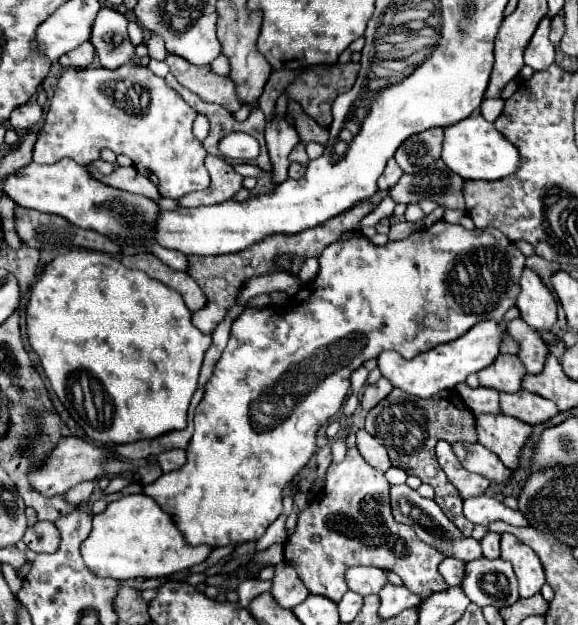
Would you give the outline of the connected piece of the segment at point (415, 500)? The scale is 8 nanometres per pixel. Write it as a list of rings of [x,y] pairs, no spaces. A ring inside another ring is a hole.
[[[391,485],[391,509],[393,509],[393,515],[399,523],[405,523],[405,525],[411,525],[413,531],[417,533],[417,537],[425,543],[429,543],[431,547],[435,547],[437,551],[445,553],[447,557],[455,557],[459,561],[473,561],[473,559],[479,559],[481,557],[481,545],[477,539],[473,537],[465,537],[461,535],[461,531],[457,531],[457,525],[447,517],[443,515],[441,507],[437,507],[437,503],[433,499],[425,499],[421,497],[417,491],[409,489],[407,485]],[[405,497],[411,505],[411,515],[403,515],[399,511],[399,499]]]

